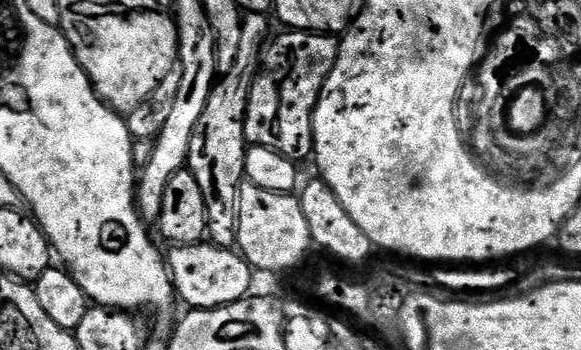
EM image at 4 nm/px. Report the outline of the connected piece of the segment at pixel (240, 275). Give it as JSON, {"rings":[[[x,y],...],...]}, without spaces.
{"rings":[[[212,243],[197,245],[177,245],[170,250],[169,268],[171,279],[175,282],[178,300],[184,301],[191,309],[219,309],[223,305],[232,305],[242,301],[252,292],[251,265],[242,253],[234,248],[223,249]]]}

